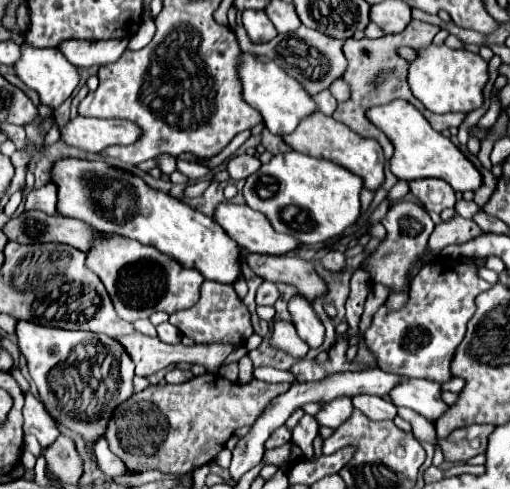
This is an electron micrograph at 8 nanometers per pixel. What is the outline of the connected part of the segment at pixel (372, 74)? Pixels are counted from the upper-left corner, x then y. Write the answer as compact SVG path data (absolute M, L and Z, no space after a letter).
M413 19L407 29L399 35L385 35L385 37L379 37L379 39L347 39L345 45L343 45L343 55L347 59L347 69L345 73L341 75L341 79L351 87L351 99L347 103L341 103L339 107L349 107L351 105L351 115L339 115L335 113L333 117L339 119L341 123L345 123L347 127L351 127L355 133L363 135L363 137L373 137L381 143L383 151L385 151L385 159L391 159L393 155L393 143L389 141L389 137L375 137L373 131L373 125L371 121L367 123L367 111L375 105L385 105L385 103L391 103L393 99L405 99L409 103L413 103L415 107L419 107L421 113L425 113L427 121L431 123L431 127L435 131L445 131L449 127L459 127L461 121L465 119L465 115L455 115L455 113L445 113L445 115L437 115L437 113L431 113L427 111L427 107L423 107L423 103L419 103L419 99L415 99L415 95L409 91L409 83L407 83L407 71L409 71L409 61L403 59L397 49L401 45L409 45L409 47L417 47L417 49L425 49L431 45L433 37L441 31L439 25L431 25L431 23L425 23L425 21L419 21L419 19Z

